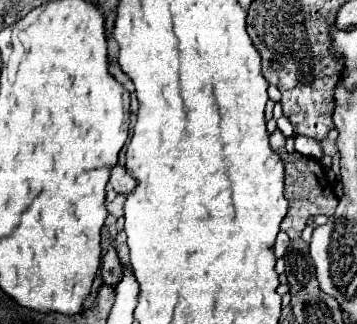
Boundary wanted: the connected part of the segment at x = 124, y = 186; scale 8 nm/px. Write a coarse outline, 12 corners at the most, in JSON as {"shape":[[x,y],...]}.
{"shape":[[121,165],[113,167],[109,183],[115,193],[129,195],[137,185]]}

